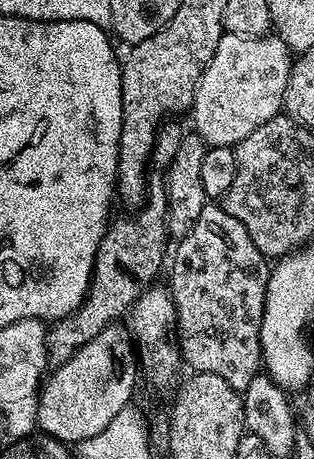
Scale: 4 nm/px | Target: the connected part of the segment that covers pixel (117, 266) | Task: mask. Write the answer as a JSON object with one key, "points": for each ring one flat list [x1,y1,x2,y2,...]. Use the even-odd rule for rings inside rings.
{"points":[[165,122,160,125,148,174,148,190,144,194,142,207,135,214,124,214,121,220,113,219,98,248,92,281,88,287,88,295,84,303,78,306,66,318,55,321,48,328,48,363,55,366,65,364,90,338,94,338,117,323,120,315,127,313,136,300,149,288,153,287,160,267,165,267,166,257,170,252,168,235,168,174,167,170,174,162,174,154,178,154,178,146,182,146,185,125]]}

